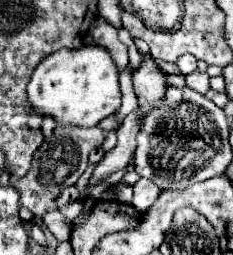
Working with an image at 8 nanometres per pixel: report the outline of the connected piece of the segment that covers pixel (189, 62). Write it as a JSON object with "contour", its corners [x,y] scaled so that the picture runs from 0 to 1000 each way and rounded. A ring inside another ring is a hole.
{"contour":[[[785,216],[768,239],[760,239],[760,263],[768,263],[768,286],[785,294],[811,294],[845,271],[845,231],[828,216]]]}

